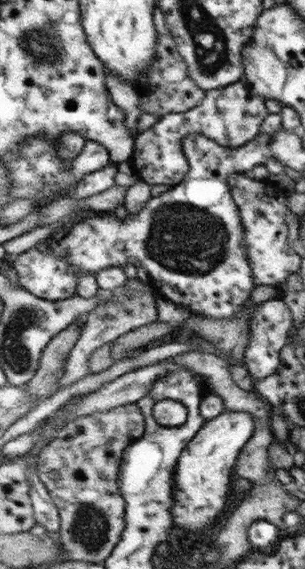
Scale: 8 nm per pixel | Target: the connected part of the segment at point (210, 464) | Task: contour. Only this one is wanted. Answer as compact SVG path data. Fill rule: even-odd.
M227 410L201 426L176 468L175 489L172 491L176 501L171 513L178 534L189 535L209 527L223 511L229 491L231 467L235 465L237 455L242 453L241 449L247 446L247 439L252 440L254 431L255 418L246 411Z

